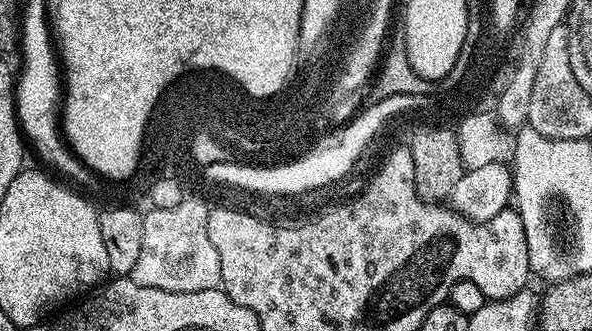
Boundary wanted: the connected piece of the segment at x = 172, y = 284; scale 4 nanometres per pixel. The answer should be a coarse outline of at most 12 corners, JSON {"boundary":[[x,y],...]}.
{"boundary":[[202,198],[143,214],[130,278],[165,292],[221,283]]}

